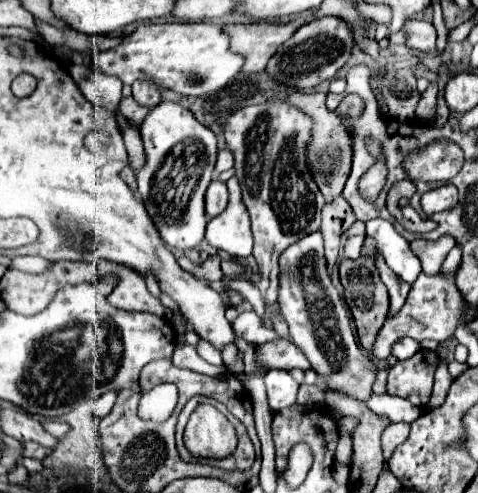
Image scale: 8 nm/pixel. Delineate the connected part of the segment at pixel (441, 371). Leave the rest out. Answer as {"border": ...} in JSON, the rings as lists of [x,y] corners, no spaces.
{"border":[[[441,360],[437,366],[437,372],[435,372],[435,388],[433,388],[433,396],[429,400],[429,408],[437,408],[445,402],[445,396],[449,392],[451,382],[453,382],[453,376],[447,370],[447,362]]]}

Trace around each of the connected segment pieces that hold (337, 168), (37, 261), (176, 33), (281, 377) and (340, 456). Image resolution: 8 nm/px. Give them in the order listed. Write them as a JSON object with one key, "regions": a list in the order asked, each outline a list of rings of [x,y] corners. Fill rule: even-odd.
{"regions":[[[[293,92],[293,94],[287,96],[287,102],[293,104],[293,106],[299,106],[299,110],[303,114],[311,116],[311,120],[313,120],[311,140],[309,140],[309,146],[307,146],[309,172],[313,174],[313,180],[317,182],[325,200],[331,202],[333,198],[337,198],[343,192],[345,182],[349,178],[349,170],[351,170],[351,160],[353,160],[351,128],[345,126],[343,116],[347,116],[349,120],[357,120],[363,114],[363,100],[357,94],[347,94],[343,98],[343,102],[337,106],[337,110],[329,110],[325,106],[325,94],[323,92],[311,92],[311,94]]],[[[21,256],[21,258],[13,258],[13,268],[29,272],[29,274],[43,274],[45,270],[49,270],[53,264],[45,258],[37,258],[37,256]]],[[[149,24],[125,36],[119,46],[97,53],[92,65],[103,74],[117,76],[123,84],[149,80],[183,96],[201,96],[223,88],[235,78],[243,58],[229,50],[229,36],[215,24]]],[[[271,370],[265,376],[265,384],[269,394],[269,406],[273,412],[279,412],[295,404],[299,384],[293,380],[293,376],[287,370]]],[[[341,436],[339,438],[335,460],[337,462],[343,462],[343,464],[349,464],[351,462],[351,436]]]]}

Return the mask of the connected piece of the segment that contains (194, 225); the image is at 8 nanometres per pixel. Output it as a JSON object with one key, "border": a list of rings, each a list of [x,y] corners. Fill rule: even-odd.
{"border":[[[161,102],[147,114],[141,126],[141,138],[145,144],[147,164],[137,172],[137,186],[153,224],[157,226],[161,238],[171,250],[185,252],[189,248],[199,248],[205,238],[207,224],[205,190],[211,182],[211,174],[217,160],[215,134],[201,122],[197,122],[195,116],[181,104]],[[177,144],[181,144],[181,150],[173,154],[173,148]],[[187,158],[197,160],[187,162]]]}

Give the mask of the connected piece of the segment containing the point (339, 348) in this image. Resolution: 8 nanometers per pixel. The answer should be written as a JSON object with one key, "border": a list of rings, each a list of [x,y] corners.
{"border":[[[321,232],[307,234],[301,242],[289,246],[279,258],[279,308],[289,324],[291,340],[309,358],[311,368],[329,378],[329,388],[347,392],[357,400],[367,400],[377,368],[373,360],[357,346],[351,330],[351,314],[347,302],[341,298],[331,282],[327,260],[323,254]]]}

